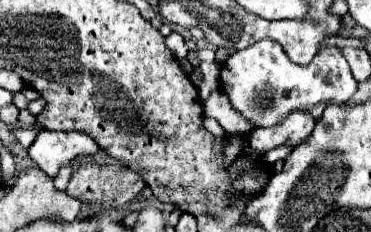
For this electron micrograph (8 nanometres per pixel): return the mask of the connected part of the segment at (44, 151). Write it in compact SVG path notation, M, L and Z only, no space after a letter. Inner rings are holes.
M41 130L29 148L29 158L49 176L57 176L59 168L83 154L95 154L99 150L97 142L77 130L71 132L51 132Z

